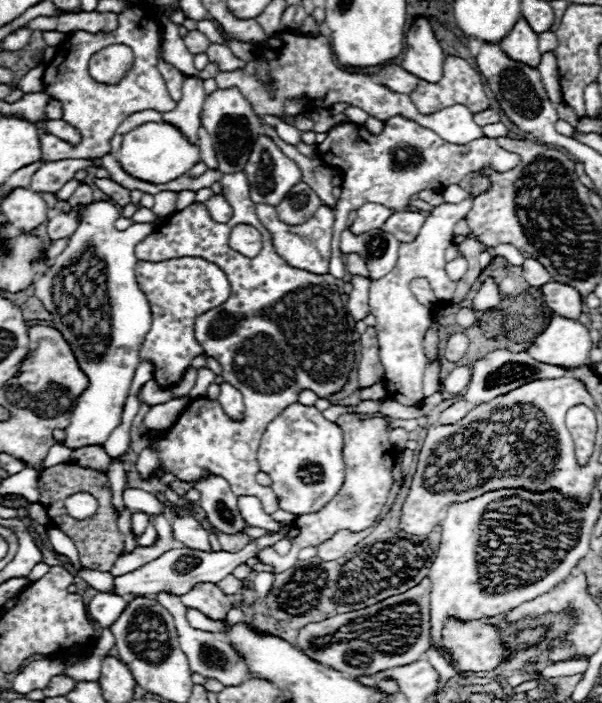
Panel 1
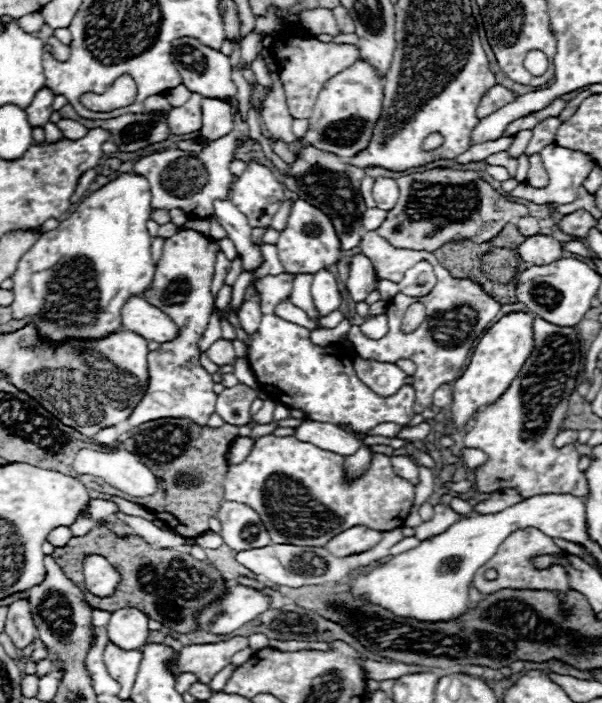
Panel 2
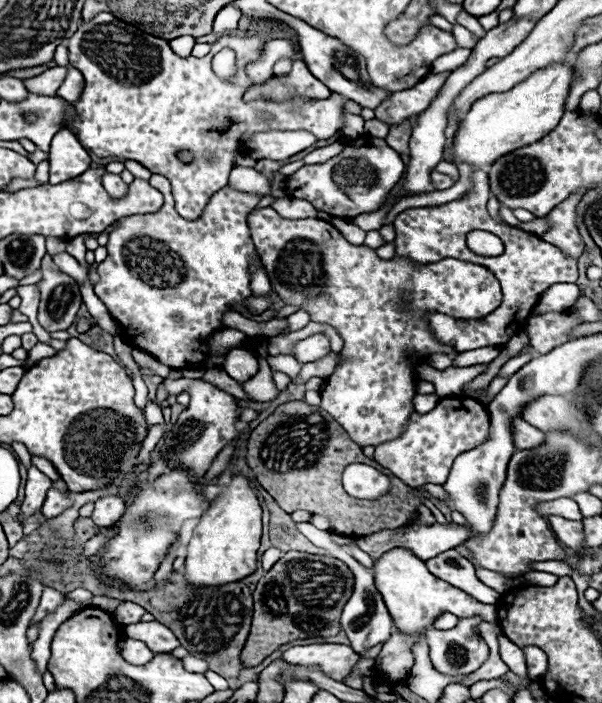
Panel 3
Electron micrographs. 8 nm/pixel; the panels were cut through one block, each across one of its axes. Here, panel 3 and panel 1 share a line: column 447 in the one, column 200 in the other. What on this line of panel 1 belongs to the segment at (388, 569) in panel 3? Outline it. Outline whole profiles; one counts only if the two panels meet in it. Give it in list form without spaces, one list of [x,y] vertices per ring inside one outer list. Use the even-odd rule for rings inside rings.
[[[212,582],[194,586],[188,594],[182,594],[180,600],[184,606],[196,608],[212,620],[226,620],[226,614],[232,608],[232,600]]]

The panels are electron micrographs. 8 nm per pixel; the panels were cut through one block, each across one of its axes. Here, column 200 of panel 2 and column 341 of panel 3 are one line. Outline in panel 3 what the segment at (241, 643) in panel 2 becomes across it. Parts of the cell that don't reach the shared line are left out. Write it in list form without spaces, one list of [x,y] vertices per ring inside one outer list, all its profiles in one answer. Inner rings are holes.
[[[308,644],[308,646],[292,646],[282,658],[290,664],[300,666],[318,666],[328,678],[344,682],[344,678],[352,672],[354,664],[360,660],[358,654],[346,644]]]

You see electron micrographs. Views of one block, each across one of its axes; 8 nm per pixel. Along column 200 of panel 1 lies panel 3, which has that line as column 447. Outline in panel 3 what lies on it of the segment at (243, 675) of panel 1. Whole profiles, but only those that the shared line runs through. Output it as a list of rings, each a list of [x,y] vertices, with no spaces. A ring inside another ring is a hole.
[[[460,618],[452,630],[432,628],[426,632],[430,658],[438,672],[448,676],[470,674],[486,662],[488,646],[476,632],[480,622],[482,618]]]

